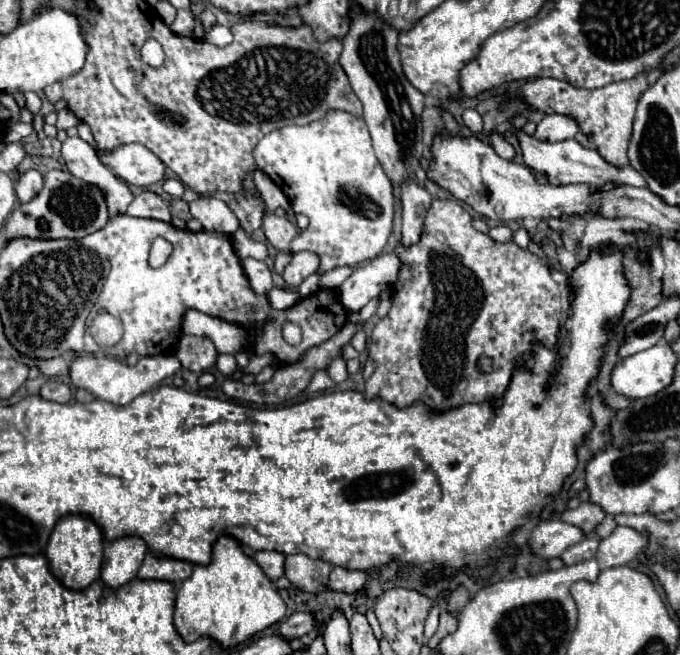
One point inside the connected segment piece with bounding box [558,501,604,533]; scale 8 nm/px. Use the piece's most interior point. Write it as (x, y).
(583, 517)

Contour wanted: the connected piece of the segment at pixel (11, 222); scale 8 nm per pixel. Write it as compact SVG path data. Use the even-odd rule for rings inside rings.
M50 171L44 177L44 187L36 199L22 203L6 223L6 241L28 237L28 239L82 239L108 221L108 209L104 195L98 187L80 183L72 173Z

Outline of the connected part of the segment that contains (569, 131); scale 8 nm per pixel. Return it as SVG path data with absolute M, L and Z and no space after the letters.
M552 113L552 115L544 115L544 119L538 123L534 137L554 143L554 141L574 139L578 135L578 131L580 131L580 127L574 117Z

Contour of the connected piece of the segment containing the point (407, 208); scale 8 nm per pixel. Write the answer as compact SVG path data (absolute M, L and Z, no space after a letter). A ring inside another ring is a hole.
M414 181L402 185L402 245L416 245L424 233L424 219L432 205L432 195Z

